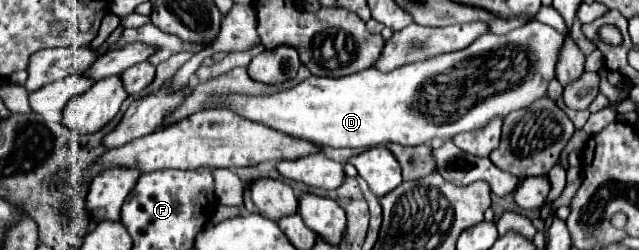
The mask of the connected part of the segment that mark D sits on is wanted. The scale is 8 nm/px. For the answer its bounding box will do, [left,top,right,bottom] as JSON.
[224,21,564,147]

